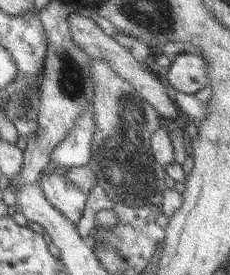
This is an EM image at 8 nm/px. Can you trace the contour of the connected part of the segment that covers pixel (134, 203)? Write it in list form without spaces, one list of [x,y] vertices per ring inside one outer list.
[[[89,58],[89,74],[93,78],[93,143],[91,144],[91,155],[87,160],[87,167],[93,171],[96,185],[105,191],[112,203],[121,203],[127,207],[159,206],[162,201],[162,190],[166,189],[164,179],[165,171],[159,167],[153,155],[151,155],[150,137],[157,128],[161,127],[162,118],[157,111],[139,97],[139,93],[123,81],[107,63],[101,63],[97,59]]]

